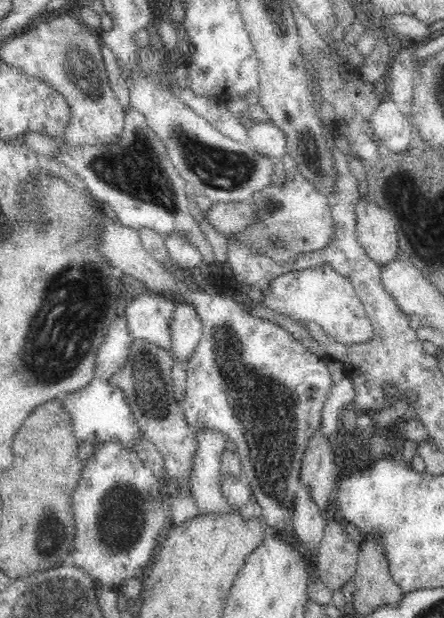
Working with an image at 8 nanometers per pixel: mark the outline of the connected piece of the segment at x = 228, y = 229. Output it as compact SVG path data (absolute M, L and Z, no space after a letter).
M249 201L223 202L212 204L205 217L217 231L228 236L255 224L257 212Z

